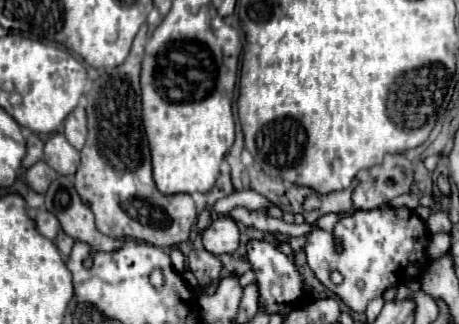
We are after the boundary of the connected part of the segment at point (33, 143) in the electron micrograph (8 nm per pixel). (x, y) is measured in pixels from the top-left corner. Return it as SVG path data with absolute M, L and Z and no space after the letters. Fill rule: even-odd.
M30 134L26 142L28 142L28 152L26 152L26 158L24 158L22 164L26 168L30 168L30 166L34 166L34 162L42 160L42 146L44 146L44 142L36 134Z

